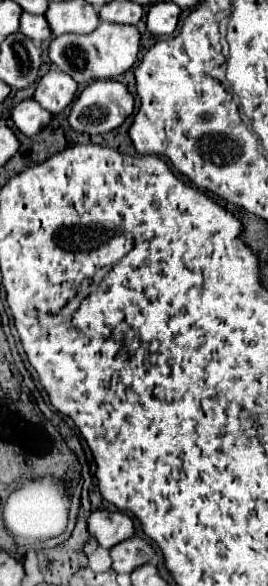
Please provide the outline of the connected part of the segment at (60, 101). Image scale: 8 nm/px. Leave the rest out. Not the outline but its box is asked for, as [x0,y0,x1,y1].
[33,69,77,115]

